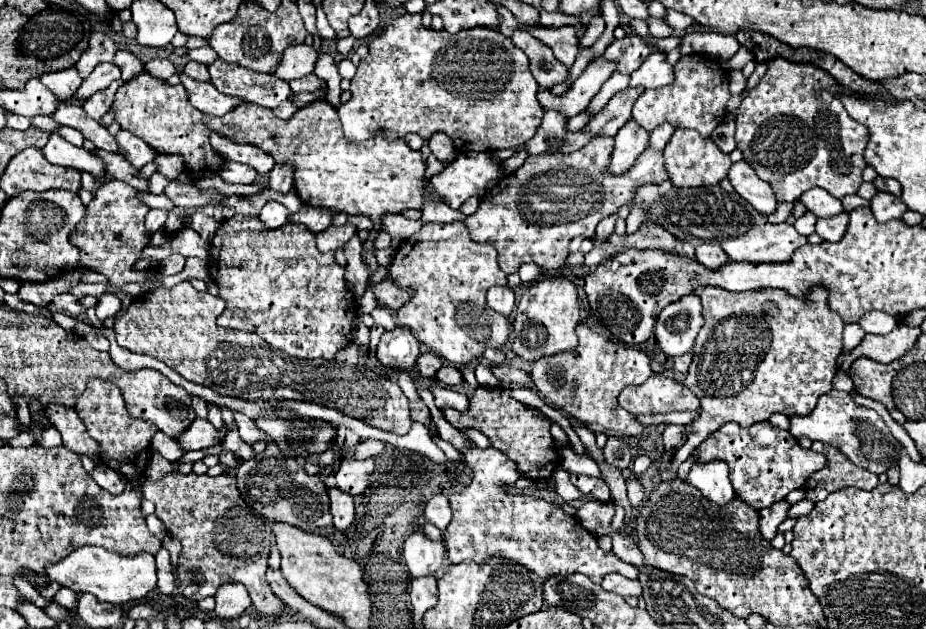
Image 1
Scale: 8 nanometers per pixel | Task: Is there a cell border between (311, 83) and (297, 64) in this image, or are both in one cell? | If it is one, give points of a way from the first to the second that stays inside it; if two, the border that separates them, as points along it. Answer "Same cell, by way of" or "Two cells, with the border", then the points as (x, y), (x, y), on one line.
Two cells, with the border (289, 83), (291, 80), (304, 78), (307, 77), (309, 74), (313, 73)

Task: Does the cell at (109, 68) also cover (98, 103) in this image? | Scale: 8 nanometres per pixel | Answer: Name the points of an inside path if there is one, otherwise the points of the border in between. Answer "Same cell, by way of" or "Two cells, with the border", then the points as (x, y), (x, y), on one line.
Two cells, with the border (84, 101), (87, 100), (87, 98), (93, 96), (93, 94), (96, 94), (101, 90), (105, 90), (107, 86), (110, 86), (114, 81), (120, 79)

